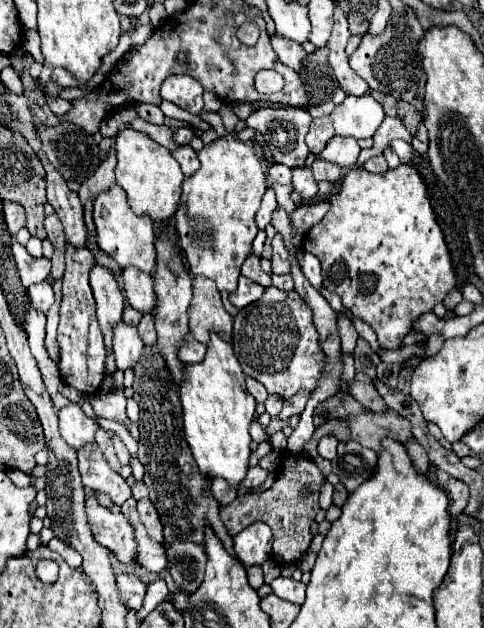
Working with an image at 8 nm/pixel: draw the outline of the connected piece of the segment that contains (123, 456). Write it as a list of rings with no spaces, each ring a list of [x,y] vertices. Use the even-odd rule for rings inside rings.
[[[117,435],[113,437],[113,447],[115,447],[115,455],[117,455],[119,463],[121,465],[127,465],[129,463],[129,451],[127,451],[127,447],[123,445],[123,441]]]

